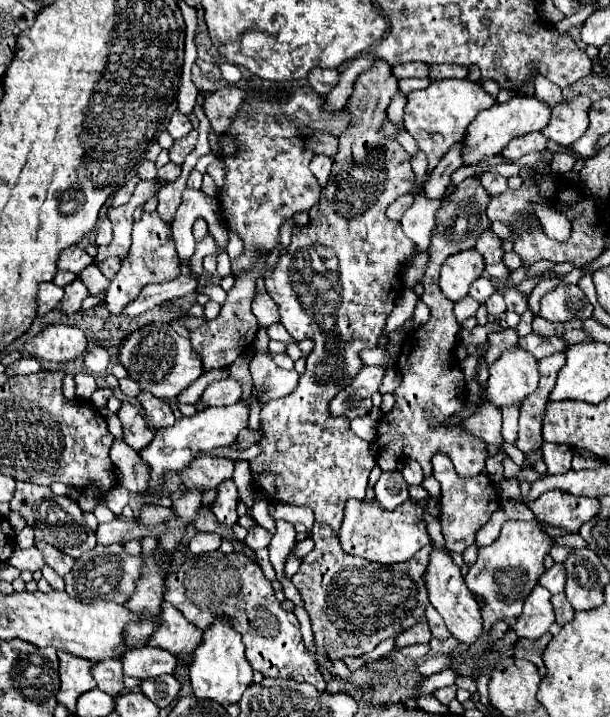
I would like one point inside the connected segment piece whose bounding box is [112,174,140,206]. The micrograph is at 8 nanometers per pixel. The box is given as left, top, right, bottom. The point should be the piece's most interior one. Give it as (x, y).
(123, 194)

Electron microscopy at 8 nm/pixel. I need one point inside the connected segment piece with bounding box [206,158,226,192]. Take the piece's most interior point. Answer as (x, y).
(217, 170)

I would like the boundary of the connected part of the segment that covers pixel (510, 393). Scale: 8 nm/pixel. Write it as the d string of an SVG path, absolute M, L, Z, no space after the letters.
M522 348L504 352L492 366L486 384L486 400L496 408L520 406L526 394L532 394L538 386L536 360Z

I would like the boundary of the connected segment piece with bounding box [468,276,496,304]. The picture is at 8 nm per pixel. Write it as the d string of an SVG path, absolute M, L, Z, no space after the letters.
M480 276L474 284L472 284L472 290L468 292L474 300L478 300L480 304L484 302L484 300L488 300L488 296L492 296L496 290L494 290L494 286L492 286L492 282L486 278L486 276Z

